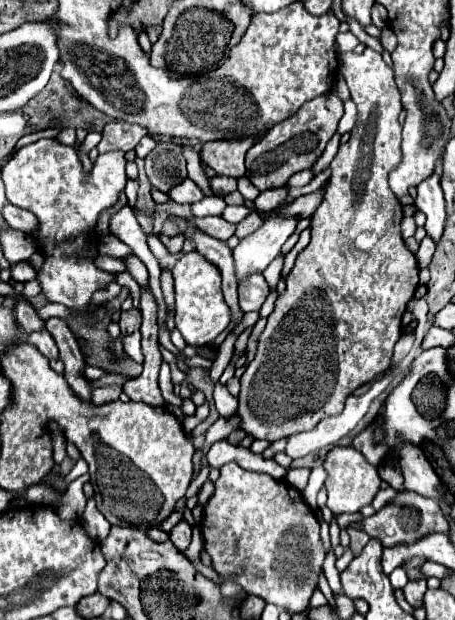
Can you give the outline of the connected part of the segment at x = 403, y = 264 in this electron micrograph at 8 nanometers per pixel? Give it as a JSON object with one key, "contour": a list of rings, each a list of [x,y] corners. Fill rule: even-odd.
{"contour":[[[365,46],[365,50],[361,54],[353,51],[341,53],[338,51],[338,67],[337,73],[343,74],[343,78],[347,80],[347,86],[351,90],[351,98],[357,104],[357,124],[351,130],[351,138],[345,144],[345,148],[339,148],[337,156],[331,162],[331,178],[329,178],[329,186],[325,190],[325,198],[321,202],[321,206],[317,208],[317,212],[311,218],[311,242],[307,248],[303,248],[295,260],[295,268],[291,270],[291,274],[287,276],[287,288],[285,292],[277,298],[275,302],[275,310],[271,312],[271,316],[267,318],[267,326],[263,330],[263,334],[259,336],[259,348],[255,358],[249,362],[245,374],[241,376],[241,392],[239,392],[239,408],[237,414],[241,418],[241,430],[245,430],[247,434],[253,434],[257,440],[265,438],[269,442],[275,442],[279,438],[285,436],[293,436],[299,432],[305,432],[309,428],[313,428],[317,422],[321,422],[327,416],[335,416],[341,412],[345,398],[349,394],[353,394],[355,388],[359,388],[361,384],[371,382],[377,374],[381,374],[389,364],[391,364],[391,356],[393,356],[393,346],[401,336],[401,316],[407,308],[407,302],[415,296],[415,290],[419,286],[419,264],[413,252],[409,252],[405,248],[405,242],[401,238],[401,220],[403,220],[403,208],[401,202],[397,200],[397,196],[389,190],[389,172],[395,170],[401,164],[401,124],[399,124],[399,114],[401,114],[401,92],[395,84],[393,72],[391,68],[385,64],[383,56],[379,52],[375,52],[373,48]]]}

